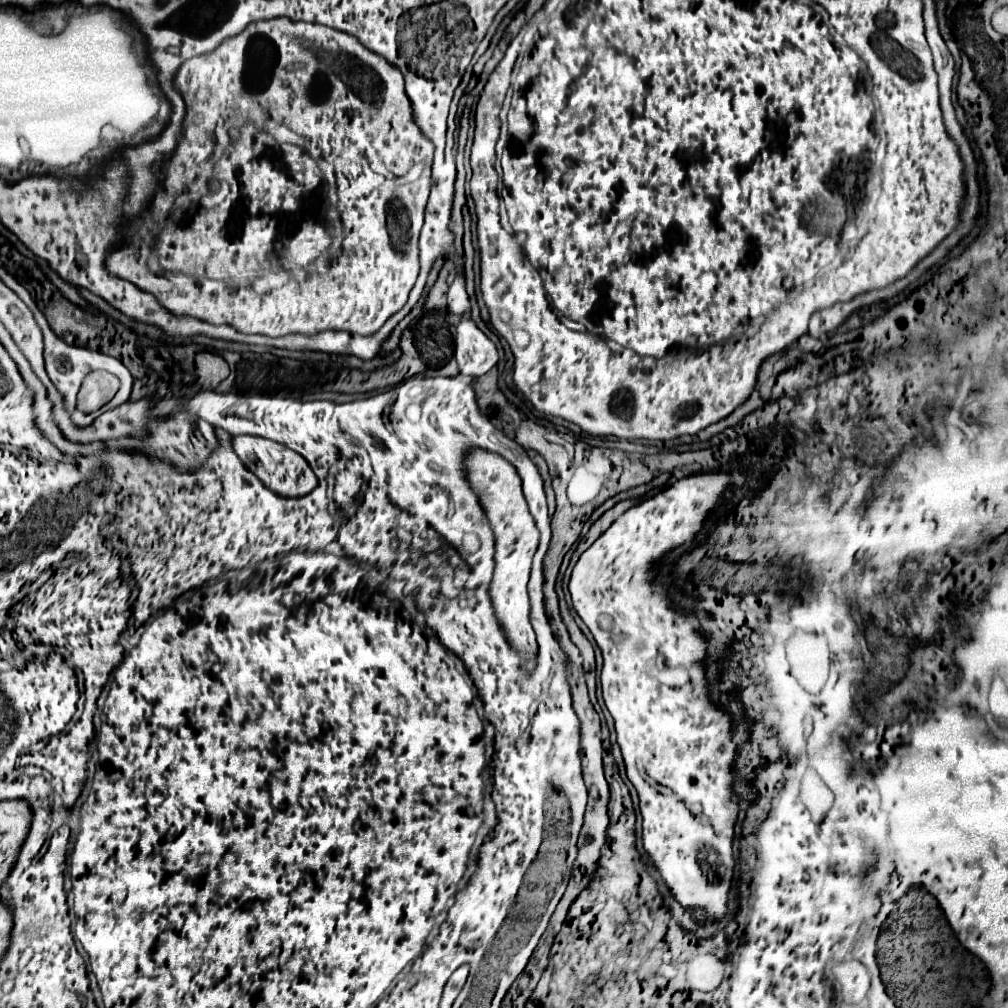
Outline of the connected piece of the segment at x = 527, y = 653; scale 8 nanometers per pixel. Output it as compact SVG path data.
M466 448L466 474L470 480L470 488L478 492L478 500L482 500L482 510L490 520L490 528L494 528L494 576L490 582L490 598L494 604L496 620L504 632L504 638L512 648L522 656L526 668L534 668L536 656L536 638L528 620L528 594L526 584L530 576L532 556L538 546L538 530L530 511L522 486L518 480L518 472L514 472L512 464L506 464L502 456L496 452L482 452L482 448Z

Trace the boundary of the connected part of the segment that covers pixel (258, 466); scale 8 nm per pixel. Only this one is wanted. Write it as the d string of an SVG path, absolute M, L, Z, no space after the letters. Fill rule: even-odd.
M258 436L256 438L240 438L238 458L242 460L242 464L246 464L246 468L250 468L266 484L266 488L270 488L272 492L276 492L278 496L284 496L284 498L306 496L318 484L312 468L300 454L296 454L294 450L290 450L278 442L266 440L266 438L258 438Z

